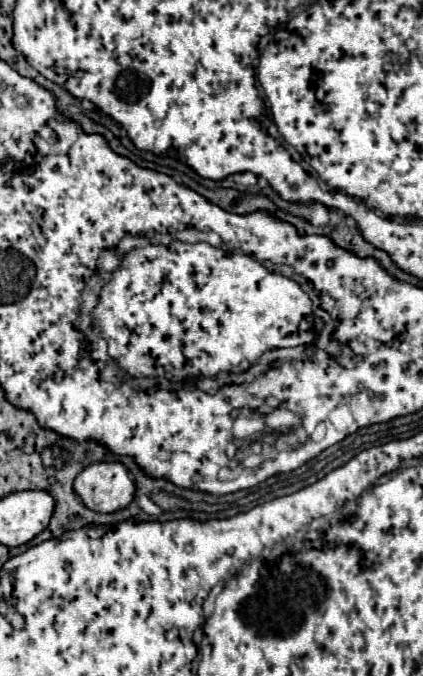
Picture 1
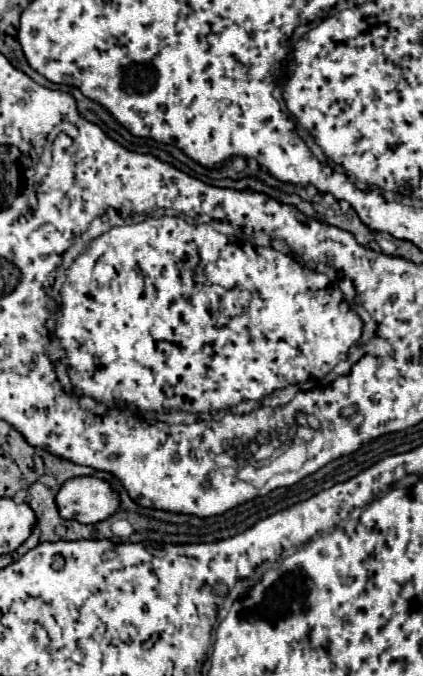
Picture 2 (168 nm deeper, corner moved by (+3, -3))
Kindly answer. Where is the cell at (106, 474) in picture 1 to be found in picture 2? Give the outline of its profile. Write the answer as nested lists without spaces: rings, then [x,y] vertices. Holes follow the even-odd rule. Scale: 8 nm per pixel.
[[[96,477],[68,479],[56,493],[60,517],[76,519],[84,525],[100,523],[118,509],[118,495],[112,487]]]

